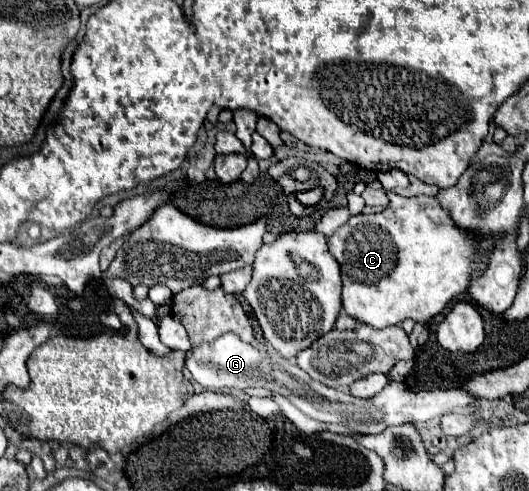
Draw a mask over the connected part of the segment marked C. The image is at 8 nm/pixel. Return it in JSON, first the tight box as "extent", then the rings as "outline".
{"extent":[329,191,497,327],"outline":[[[391,191],[391,197],[389,197],[389,207],[381,213],[375,213],[375,215],[353,215],[345,225],[341,225],[331,237],[329,237],[329,251],[331,255],[339,261],[341,265],[341,275],[343,275],[343,311],[349,313],[351,317],[355,317],[357,321],[361,323],[367,323],[371,327],[389,327],[389,325],[399,325],[403,319],[413,319],[415,323],[427,323],[429,319],[433,319],[435,315],[439,315],[447,303],[457,297],[459,293],[467,291],[467,287],[471,285],[475,273],[481,275],[485,269],[487,269],[487,259],[489,259],[489,253],[495,249],[497,245],[497,239],[493,239],[491,235],[483,233],[483,231],[471,231],[471,229],[465,229],[465,227],[459,227],[451,217],[449,217],[449,211],[445,207],[441,207],[441,203],[437,201],[437,197],[427,197],[427,195],[417,195],[417,197],[401,197],[397,193]]]}

